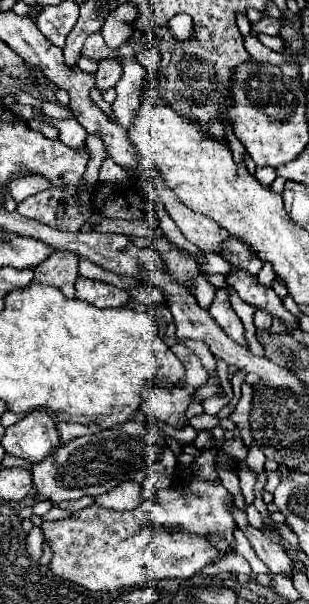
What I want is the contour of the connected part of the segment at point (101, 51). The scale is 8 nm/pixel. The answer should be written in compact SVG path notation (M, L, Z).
M94 32L94 34L90 34L90 36L86 38L84 48L82 48L82 56L96 58L96 60L104 60L104 58L114 58L114 60L118 60L116 52L112 52L112 50L106 48L100 32Z

